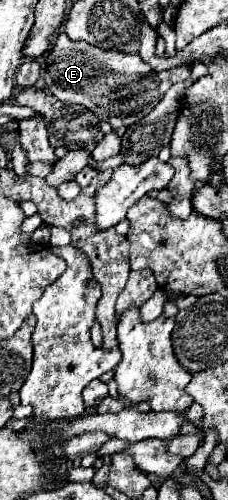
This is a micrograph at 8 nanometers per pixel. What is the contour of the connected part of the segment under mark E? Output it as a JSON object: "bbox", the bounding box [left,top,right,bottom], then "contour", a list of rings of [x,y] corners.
{"bbox":[42,31,190,129],"contour":[[[60,31],[52,51],[48,53],[48,65],[42,73],[42,83],[64,103],[84,105],[96,117],[106,119],[112,129],[128,127],[140,121],[156,103],[164,97],[170,85],[190,77],[186,65],[156,73],[148,67],[138,53],[106,51],[84,41],[72,41],[64,31]]]}

